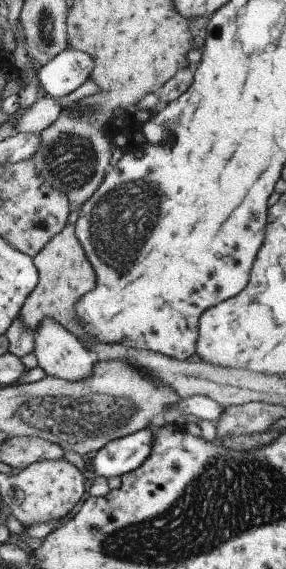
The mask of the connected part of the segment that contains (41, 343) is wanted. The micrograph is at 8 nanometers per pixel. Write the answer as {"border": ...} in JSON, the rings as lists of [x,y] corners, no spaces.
{"border":[[[43,318],[39,322],[33,335],[33,354],[37,365],[46,376],[69,380],[69,382],[79,382],[81,378],[89,378],[95,359],[91,352],[80,342],[80,340],[67,332],[63,326],[57,324],[51,318]]]}

